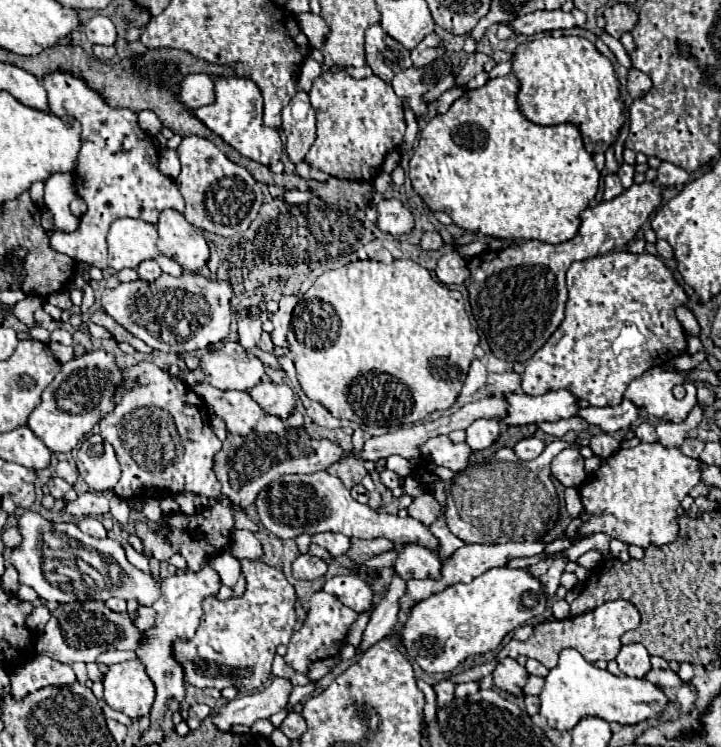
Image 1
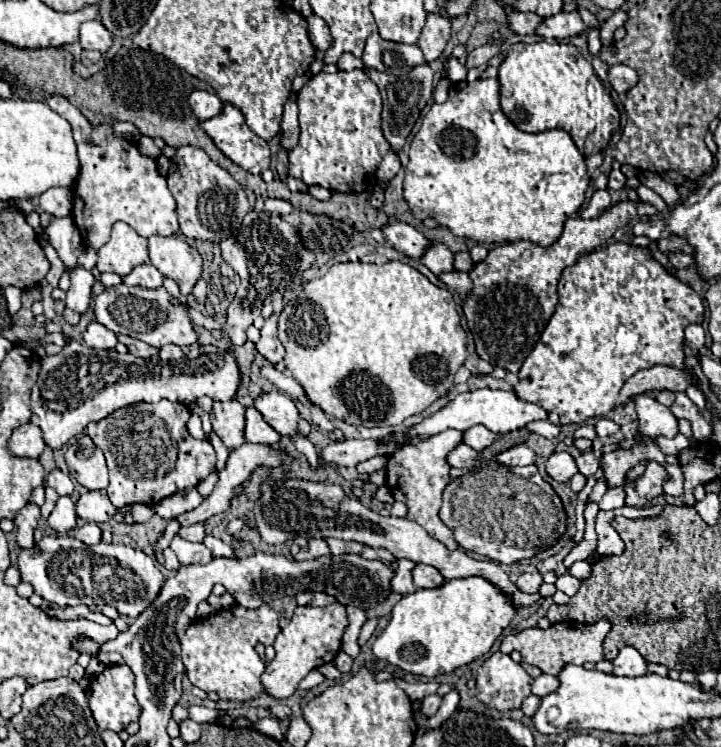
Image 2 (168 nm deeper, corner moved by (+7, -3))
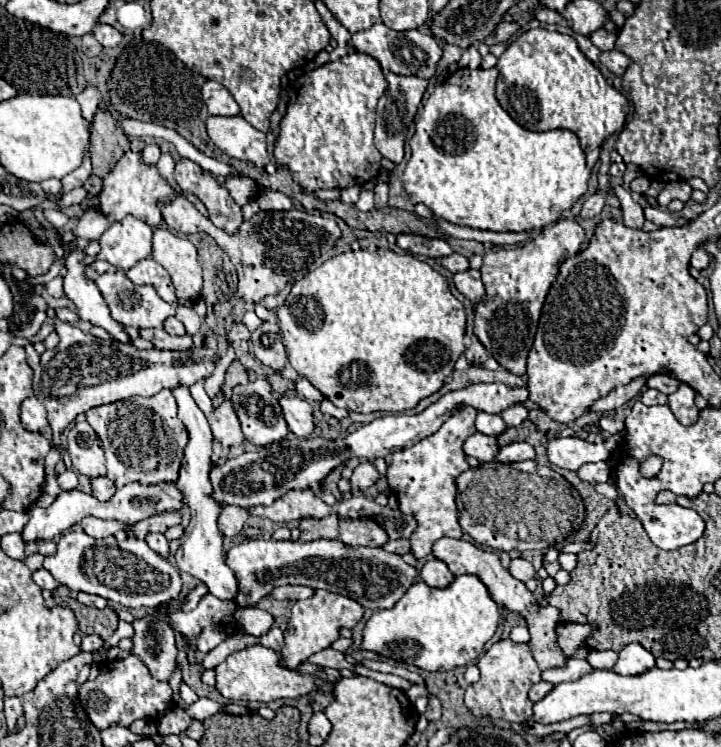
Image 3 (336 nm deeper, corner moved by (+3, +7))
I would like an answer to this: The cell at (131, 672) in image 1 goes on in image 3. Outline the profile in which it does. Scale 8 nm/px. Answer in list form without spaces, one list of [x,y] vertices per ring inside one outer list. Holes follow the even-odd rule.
[[[128,656],[124,660],[114,660],[114,662],[102,664],[98,678],[88,680],[78,688],[78,698],[80,698],[80,704],[84,706],[90,722],[98,730],[104,730],[104,728],[116,726],[116,724],[128,728],[134,720],[140,720],[140,718],[146,718],[146,720],[162,718],[170,710],[172,688],[168,682],[156,680],[140,658]]]

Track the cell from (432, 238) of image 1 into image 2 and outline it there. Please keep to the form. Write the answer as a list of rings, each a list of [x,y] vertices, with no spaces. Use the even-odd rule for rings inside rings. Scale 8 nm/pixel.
[[[430,240],[430,246],[428,246],[426,252],[422,254],[420,262],[422,262],[428,270],[432,270],[436,276],[438,276],[440,272],[450,272],[450,270],[454,270],[454,268],[452,268],[452,252],[450,252],[442,242],[438,242],[438,240]]]

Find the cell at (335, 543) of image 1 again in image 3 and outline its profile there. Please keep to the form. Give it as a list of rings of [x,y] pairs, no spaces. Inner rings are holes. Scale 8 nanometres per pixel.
[[[370,518],[340,520],[340,540],[348,546],[384,546],[388,542],[388,534]]]

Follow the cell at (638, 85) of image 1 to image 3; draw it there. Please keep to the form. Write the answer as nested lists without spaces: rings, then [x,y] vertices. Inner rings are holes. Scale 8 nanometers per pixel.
[[[608,50],[608,52],[600,52],[600,62],[616,76],[622,76],[624,70],[628,68],[628,62],[632,62],[628,56],[620,54],[618,50]]]

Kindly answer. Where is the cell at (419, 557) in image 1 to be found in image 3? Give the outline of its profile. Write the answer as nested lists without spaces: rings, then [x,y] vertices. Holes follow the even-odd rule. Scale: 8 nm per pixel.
[[[438,558],[428,560],[428,562],[422,566],[420,578],[422,578],[428,586],[432,586],[432,588],[446,588],[446,586],[450,586],[450,584],[454,582],[452,572],[450,572],[448,566],[446,566],[442,560],[438,560]]]

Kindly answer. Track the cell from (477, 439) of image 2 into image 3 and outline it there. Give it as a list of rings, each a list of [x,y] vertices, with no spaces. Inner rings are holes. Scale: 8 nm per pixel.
[[[478,412],[476,416],[476,430],[482,434],[490,436],[500,436],[506,430],[506,422],[498,414],[488,414],[488,412]]]

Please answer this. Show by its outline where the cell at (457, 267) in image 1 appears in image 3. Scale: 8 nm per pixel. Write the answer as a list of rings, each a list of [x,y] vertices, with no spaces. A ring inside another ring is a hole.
[[[466,270],[466,272],[454,274],[454,284],[456,284],[456,290],[464,298],[468,298],[472,304],[480,302],[484,298],[484,294],[486,294],[478,270]]]

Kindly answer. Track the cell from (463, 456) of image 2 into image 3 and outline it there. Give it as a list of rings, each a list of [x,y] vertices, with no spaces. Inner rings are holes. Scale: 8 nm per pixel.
[[[480,432],[472,434],[464,444],[464,452],[468,456],[478,458],[480,462],[492,462],[494,456],[498,454],[498,450],[500,450],[500,446],[496,442],[496,436],[486,436]]]

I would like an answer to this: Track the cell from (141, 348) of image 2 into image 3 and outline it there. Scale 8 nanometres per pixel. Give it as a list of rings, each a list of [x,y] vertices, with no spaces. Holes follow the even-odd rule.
[[[150,328],[150,330],[140,330],[140,336],[150,340],[156,348],[160,350],[190,350],[194,348],[192,336],[170,336],[162,328]]]

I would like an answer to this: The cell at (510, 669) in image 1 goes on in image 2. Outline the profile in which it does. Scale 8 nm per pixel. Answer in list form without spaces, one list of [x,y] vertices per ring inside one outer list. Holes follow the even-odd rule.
[[[502,652],[492,654],[476,672],[476,696],[478,696],[478,700],[482,700],[484,704],[488,704],[496,710],[520,708],[522,700],[526,696],[530,696],[530,684],[532,684],[532,678],[524,672],[524,668],[518,662],[514,662],[508,654],[502,654]]]

